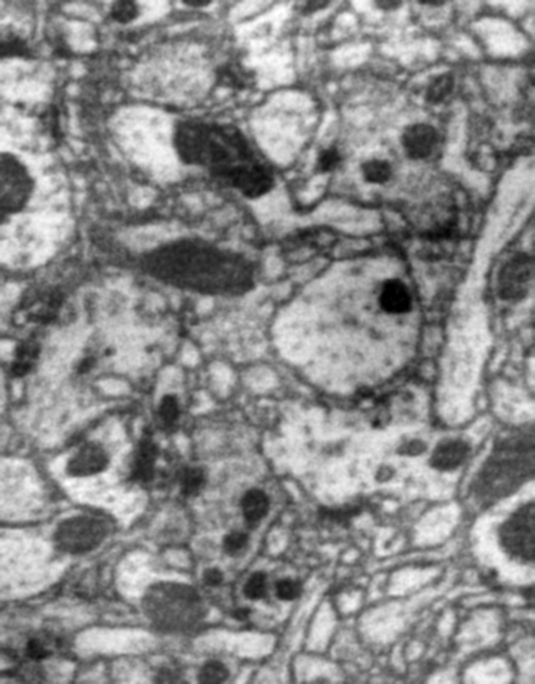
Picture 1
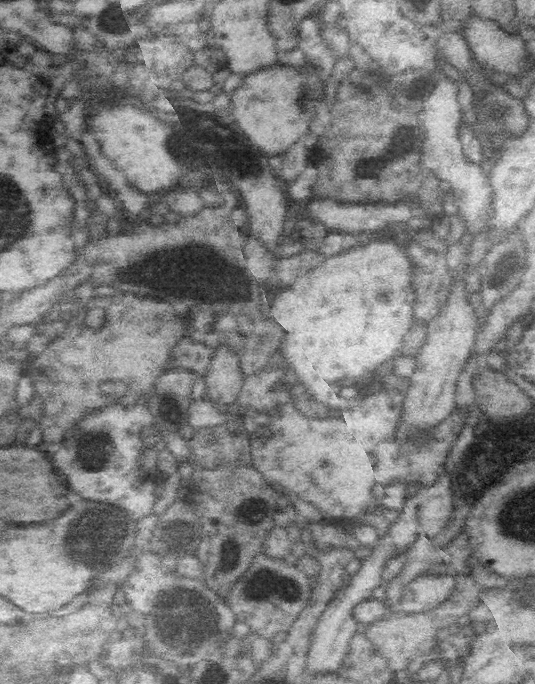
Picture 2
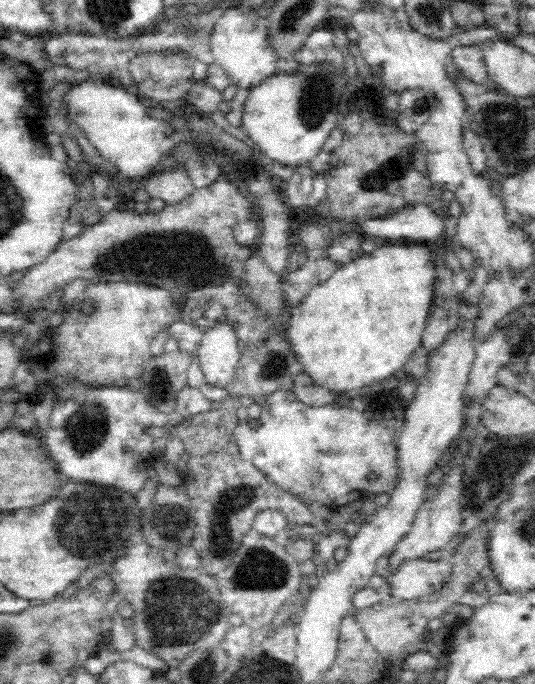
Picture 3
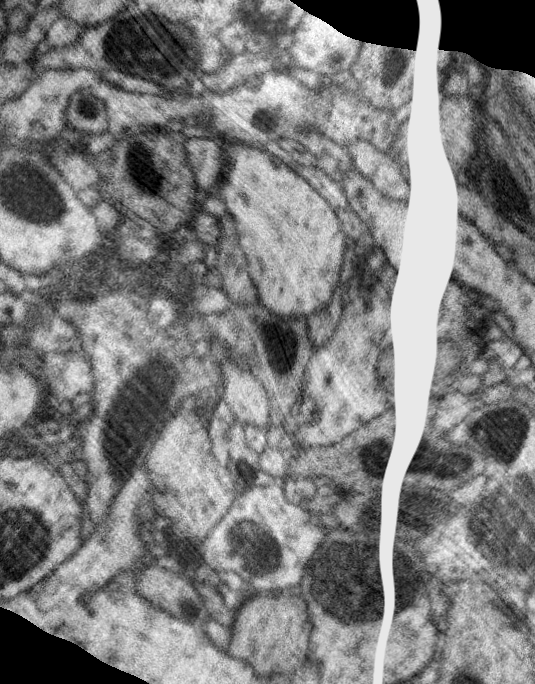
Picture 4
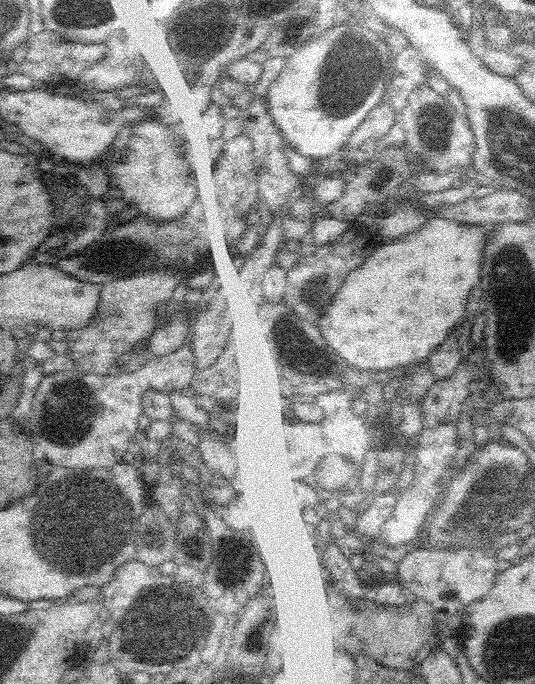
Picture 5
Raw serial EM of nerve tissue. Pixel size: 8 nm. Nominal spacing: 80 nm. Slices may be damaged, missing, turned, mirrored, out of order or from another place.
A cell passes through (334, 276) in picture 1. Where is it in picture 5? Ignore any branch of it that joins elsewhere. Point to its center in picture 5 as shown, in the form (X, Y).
(389, 315)

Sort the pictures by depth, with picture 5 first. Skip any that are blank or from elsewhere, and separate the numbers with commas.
5, 4, 3, 2, 1

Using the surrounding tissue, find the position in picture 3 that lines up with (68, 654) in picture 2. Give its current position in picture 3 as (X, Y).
(60, 641)

